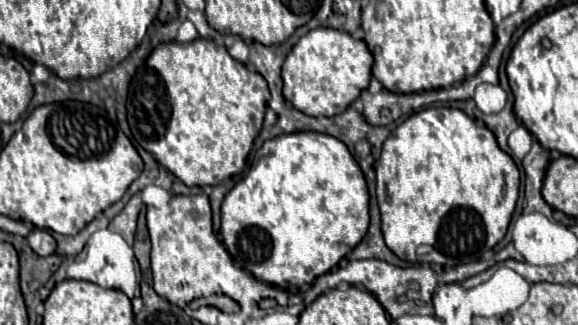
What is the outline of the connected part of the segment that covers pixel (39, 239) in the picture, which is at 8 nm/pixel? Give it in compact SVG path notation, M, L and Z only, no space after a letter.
M35 228L29 236L27 236L29 246L39 254L39 256L49 256L55 252L55 238L47 232L47 230L39 230Z

